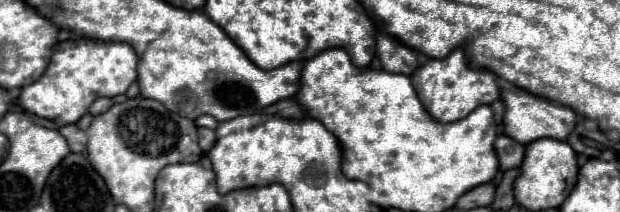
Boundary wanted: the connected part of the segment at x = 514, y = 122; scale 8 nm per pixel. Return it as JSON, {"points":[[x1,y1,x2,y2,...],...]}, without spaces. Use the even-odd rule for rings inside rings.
{"points":[[509,92,503,94,505,100,505,134,515,138,521,144,535,142,539,138,555,138,555,140,567,140,567,136,573,132,577,124,577,114,561,104,553,104,545,98,537,98,529,92]]}

